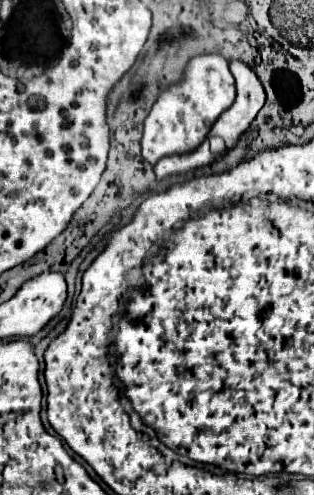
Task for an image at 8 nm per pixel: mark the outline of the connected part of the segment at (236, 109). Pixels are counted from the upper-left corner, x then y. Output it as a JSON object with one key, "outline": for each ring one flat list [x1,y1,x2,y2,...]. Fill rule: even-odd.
{"outline":[[230,60,230,70,236,78,236,100,234,104,222,112,222,116,214,122,214,128,210,128,210,136,220,136,228,146,232,148,242,132,250,126,250,122,256,118,258,110,264,106,266,92,256,76,256,72,242,60]]}

